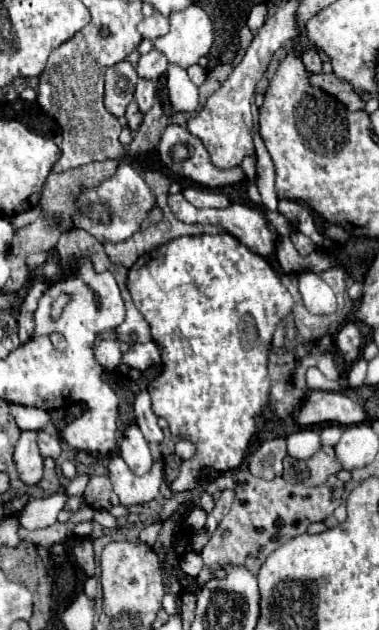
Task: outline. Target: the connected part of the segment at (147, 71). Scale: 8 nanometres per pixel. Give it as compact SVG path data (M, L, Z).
M152 49L150 53L146 53L146 55L140 57L140 63L138 63L136 71L138 71L140 77L158 79L160 75L166 73L166 67L168 67L168 59L164 57L164 53Z

